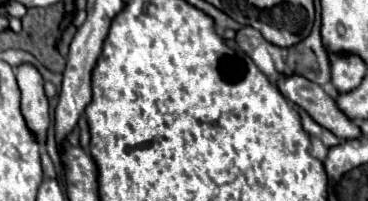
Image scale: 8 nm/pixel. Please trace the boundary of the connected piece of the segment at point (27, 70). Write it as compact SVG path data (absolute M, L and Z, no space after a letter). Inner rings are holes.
M20 65L20 69L16 69L16 81L22 91L22 115L30 131L38 137L40 143L44 143L46 129L50 125L44 79L40 77L38 69L32 69L32 65Z

